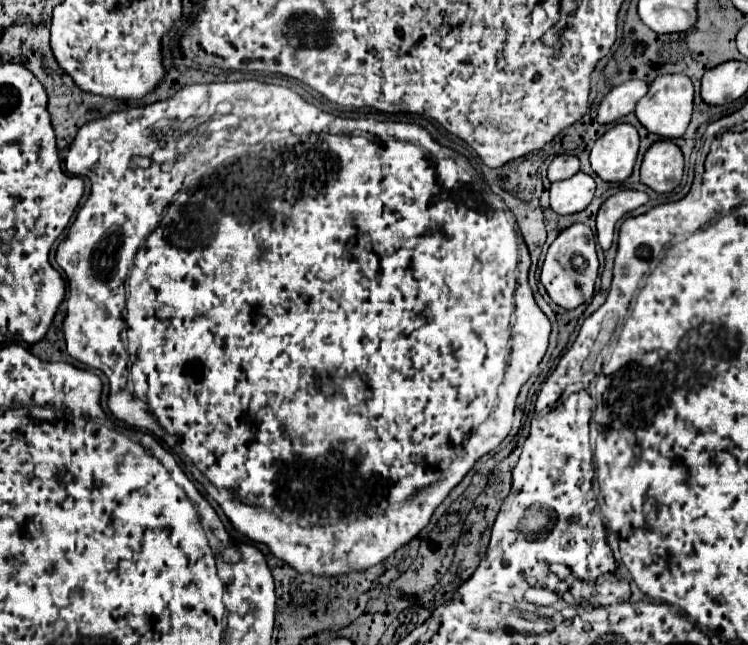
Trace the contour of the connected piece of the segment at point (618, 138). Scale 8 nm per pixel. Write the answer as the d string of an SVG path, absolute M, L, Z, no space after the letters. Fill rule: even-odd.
M621 123L599 137L591 149L591 167L607 183L623 183L635 167L639 135L633 125Z

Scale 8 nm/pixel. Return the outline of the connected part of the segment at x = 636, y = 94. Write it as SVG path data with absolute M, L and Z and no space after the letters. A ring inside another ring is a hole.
M627 81L615 89L611 89L599 105L597 123L609 125L617 119L635 111L637 101L647 93L647 83L643 81Z

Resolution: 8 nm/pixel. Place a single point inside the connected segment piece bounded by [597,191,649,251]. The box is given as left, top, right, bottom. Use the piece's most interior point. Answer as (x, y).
(617, 206)

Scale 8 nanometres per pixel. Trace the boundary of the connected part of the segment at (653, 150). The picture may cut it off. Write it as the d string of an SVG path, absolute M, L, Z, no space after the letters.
M673 141L653 143L641 163L641 183L655 193L671 193L683 179L683 153Z

